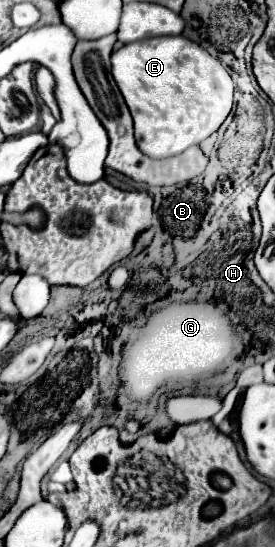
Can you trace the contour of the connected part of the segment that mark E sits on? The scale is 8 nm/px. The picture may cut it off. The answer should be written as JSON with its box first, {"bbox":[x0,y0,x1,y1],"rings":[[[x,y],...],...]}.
{"bbox":[112,35,234,159],"rings":[[[182,35],[142,39],[120,47],[112,53],[112,77],[132,113],[138,149],[154,159],[166,159],[176,153],[182,153],[190,145],[198,145],[200,141],[216,133],[232,111],[234,85],[228,71],[206,49]]]}

